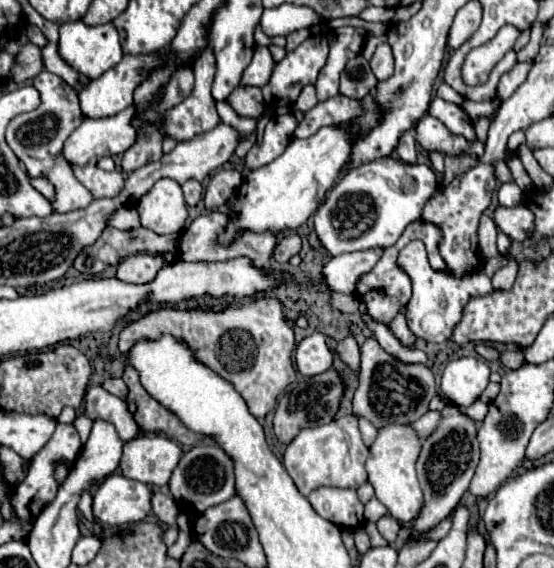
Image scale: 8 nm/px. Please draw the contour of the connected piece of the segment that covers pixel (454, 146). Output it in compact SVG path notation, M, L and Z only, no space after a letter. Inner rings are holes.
M426 114L416 124L416 140L426 152L440 152L444 156L460 156L460 154L482 154L484 144L480 138L466 140L464 136L452 134L438 118Z

